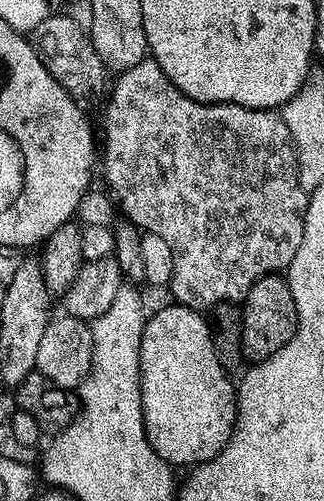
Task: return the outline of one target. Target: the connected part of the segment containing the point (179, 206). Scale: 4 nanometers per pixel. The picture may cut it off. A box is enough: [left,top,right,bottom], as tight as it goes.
[102,58,308,310]

